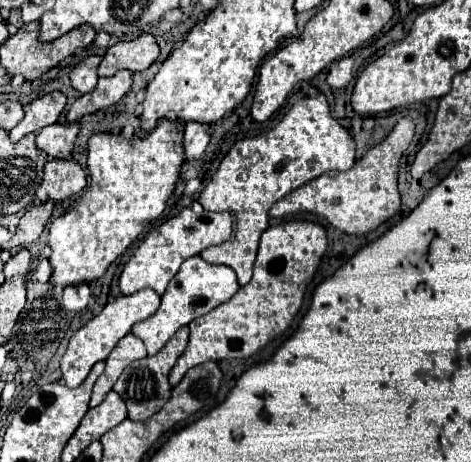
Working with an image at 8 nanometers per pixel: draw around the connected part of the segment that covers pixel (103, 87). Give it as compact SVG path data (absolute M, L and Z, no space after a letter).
M120 69L112 77L98 79L98 85L92 93L86 93L72 103L70 111L66 113L68 123L74 123L88 113L96 113L108 105L118 103L130 91L130 85L132 85L132 73L126 69Z

